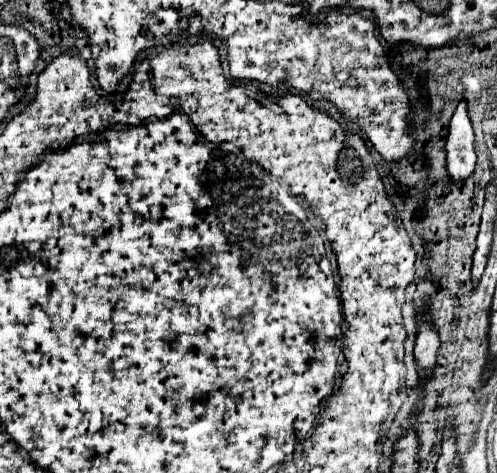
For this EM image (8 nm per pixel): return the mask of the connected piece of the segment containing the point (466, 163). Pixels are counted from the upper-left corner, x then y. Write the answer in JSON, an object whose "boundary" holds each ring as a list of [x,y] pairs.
{"boundary":[[[463,99],[449,123],[449,137],[447,137],[447,171],[453,181],[467,179],[473,169],[477,155],[473,151],[473,127],[467,115],[467,101]]]}

